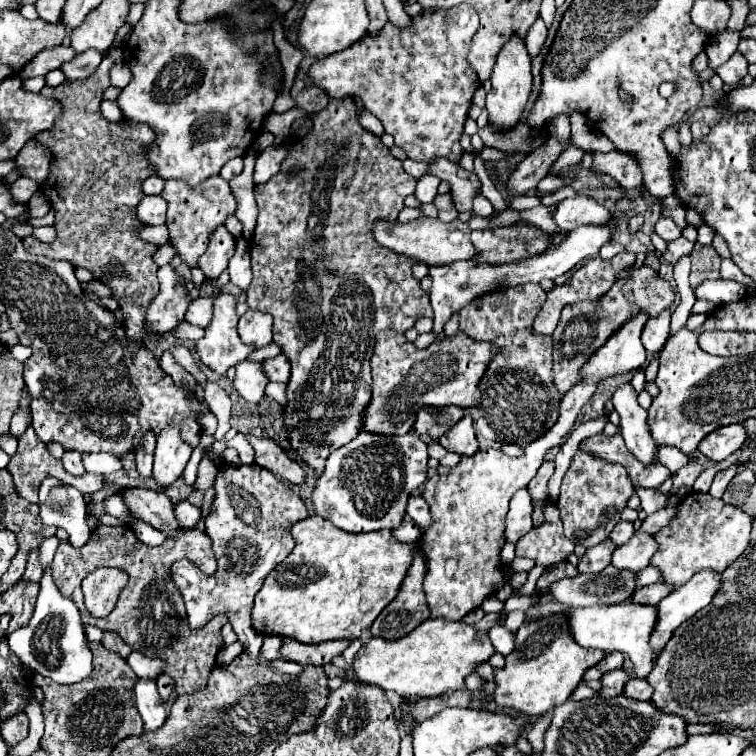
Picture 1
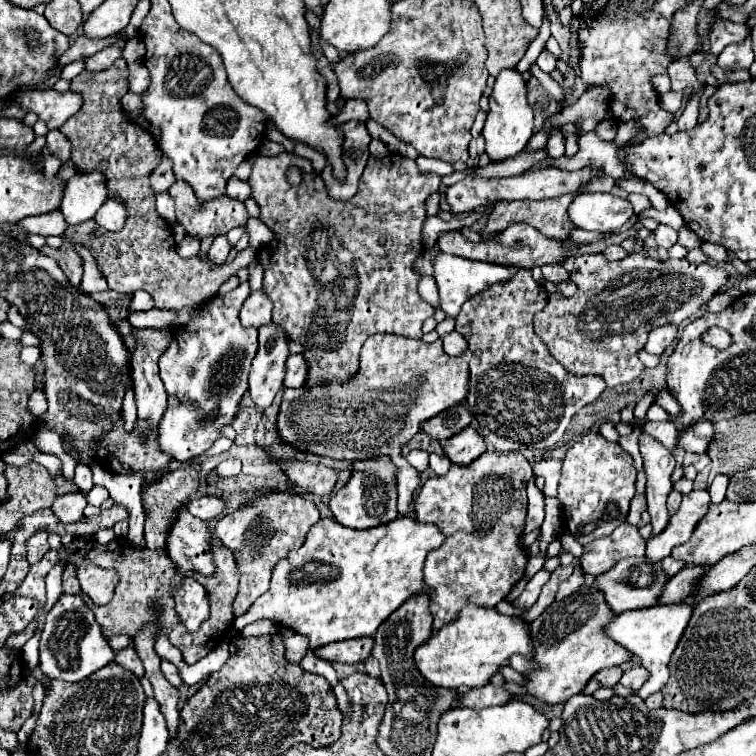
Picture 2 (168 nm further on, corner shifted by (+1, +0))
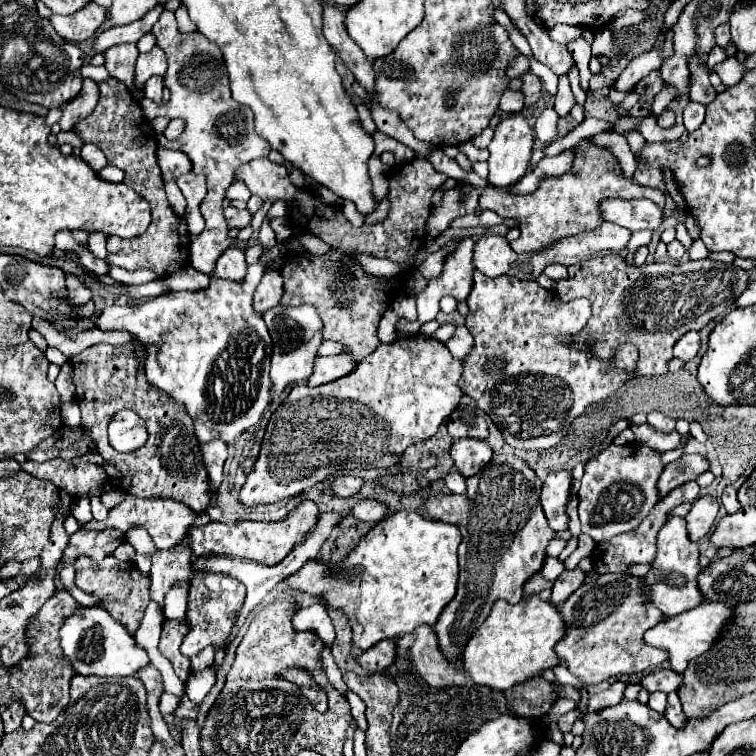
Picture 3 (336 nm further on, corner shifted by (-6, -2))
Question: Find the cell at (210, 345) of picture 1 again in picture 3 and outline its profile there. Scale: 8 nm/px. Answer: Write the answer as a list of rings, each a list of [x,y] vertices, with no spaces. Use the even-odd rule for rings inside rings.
[[[255,263],[247,267],[245,281],[239,285],[235,281],[211,277],[209,287],[195,293],[177,291],[171,295],[159,295],[147,299],[139,305],[127,305],[127,307],[113,305],[103,309],[103,313],[95,323],[101,329],[125,329],[129,333],[133,331],[139,337],[139,341],[147,345],[145,373],[149,377],[149,383],[167,391],[185,407],[187,415],[193,419],[195,437],[201,445],[213,439],[221,439],[223,443],[235,441],[235,437],[239,437],[249,427],[259,423],[263,409],[271,401],[267,393],[267,389],[271,387],[269,381],[271,337],[267,333],[263,317],[259,317],[251,309],[253,293],[263,273],[265,267],[261,263]]]

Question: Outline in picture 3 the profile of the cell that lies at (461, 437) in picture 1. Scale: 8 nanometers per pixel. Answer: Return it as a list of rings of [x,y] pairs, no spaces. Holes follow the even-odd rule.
[[[463,439],[463,441],[455,441],[451,447],[451,457],[455,461],[457,471],[463,477],[471,477],[475,473],[479,473],[481,467],[485,467],[491,461],[491,447],[487,441],[479,441],[479,439]]]

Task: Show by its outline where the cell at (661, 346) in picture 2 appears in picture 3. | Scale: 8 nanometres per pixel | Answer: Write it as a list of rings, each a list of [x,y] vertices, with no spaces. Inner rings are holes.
[[[689,331],[685,333],[673,347],[673,355],[681,361],[689,361],[691,357],[695,357],[699,351],[699,333],[697,331]]]

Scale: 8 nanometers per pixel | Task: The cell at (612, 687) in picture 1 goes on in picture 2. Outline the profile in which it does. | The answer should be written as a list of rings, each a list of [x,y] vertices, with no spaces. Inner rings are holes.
[[[634,667],[634,669],[628,669],[628,671],[622,675],[620,683],[622,683],[624,687],[630,687],[630,689],[638,691],[638,689],[646,683],[646,679],[648,679],[648,671],[646,671],[644,667]]]

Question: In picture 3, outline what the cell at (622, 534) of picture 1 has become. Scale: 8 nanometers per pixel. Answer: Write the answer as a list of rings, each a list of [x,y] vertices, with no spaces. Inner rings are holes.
[[[683,455],[681,459],[669,463],[657,481],[657,493],[663,499],[667,493],[671,493],[675,487],[697,479],[697,475],[705,473],[709,469],[709,461],[701,455]]]

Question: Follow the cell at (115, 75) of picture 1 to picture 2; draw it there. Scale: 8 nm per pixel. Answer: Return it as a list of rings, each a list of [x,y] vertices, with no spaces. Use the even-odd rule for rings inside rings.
[[[132,63],[130,67],[130,77],[128,77],[128,87],[132,91],[136,91],[138,95],[142,95],[146,89],[148,89],[148,69],[142,65],[142,63]]]

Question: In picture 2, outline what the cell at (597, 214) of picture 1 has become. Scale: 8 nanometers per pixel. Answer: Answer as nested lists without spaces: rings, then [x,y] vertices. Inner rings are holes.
[[[582,193],[572,201],[568,213],[578,229],[604,233],[618,231],[634,215],[634,209],[628,199],[610,193]]]

